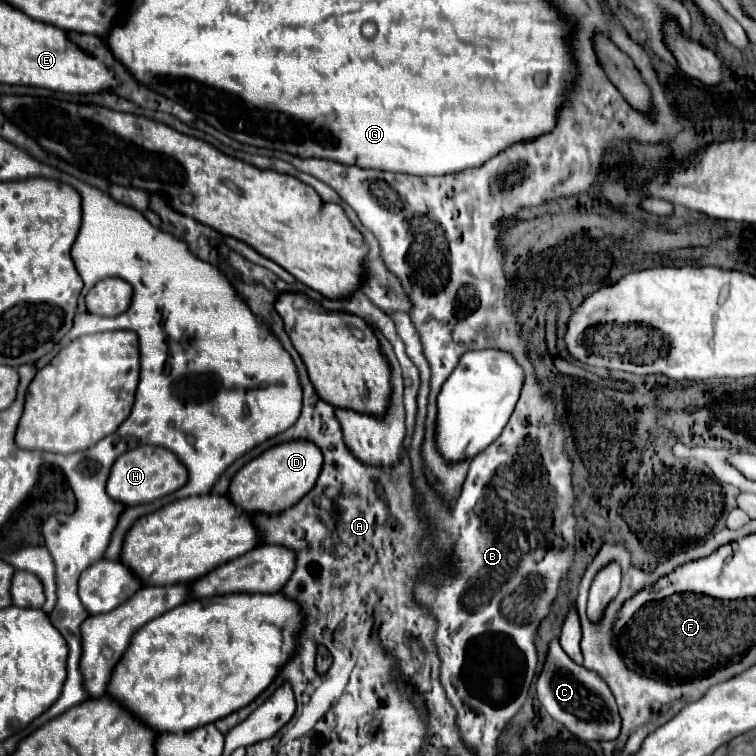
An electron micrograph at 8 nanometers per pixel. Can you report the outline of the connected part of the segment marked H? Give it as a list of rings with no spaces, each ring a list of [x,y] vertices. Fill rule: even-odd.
[[[137,446],[123,456],[117,458],[117,462],[111,468],[111,476],[107,482],[107,492],[113,500],[119,500],[127,506],[153,502],[155,498],[167,496],[177,492],[187,484],[187,468],[183,462],[167,448],[161,446]]]

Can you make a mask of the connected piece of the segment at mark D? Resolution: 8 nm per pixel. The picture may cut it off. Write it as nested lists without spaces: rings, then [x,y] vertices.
[[[289,440],[265,450],[261,456],[245,464],[229,486],[229,498],[245,512],[279,512],[305,496],[317,482],[323,466],[323,454],[311,440]]]

